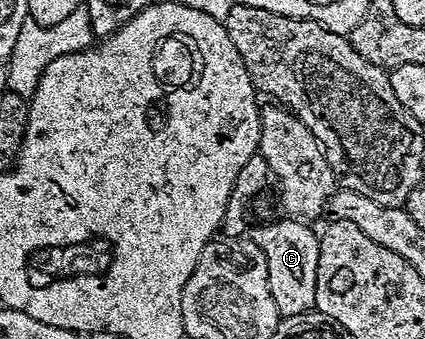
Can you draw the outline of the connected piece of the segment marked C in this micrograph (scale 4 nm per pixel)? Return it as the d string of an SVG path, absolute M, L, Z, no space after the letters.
M303 219L283 220L285 221L275 221L272 225L259 225L256 229L254 226L249 233L252 243L263 252L262 264L265 266L269 291L273 291L273 303L277 303L280 318L310 313L315 309L319 258L316 230L311 230L312 226Z

